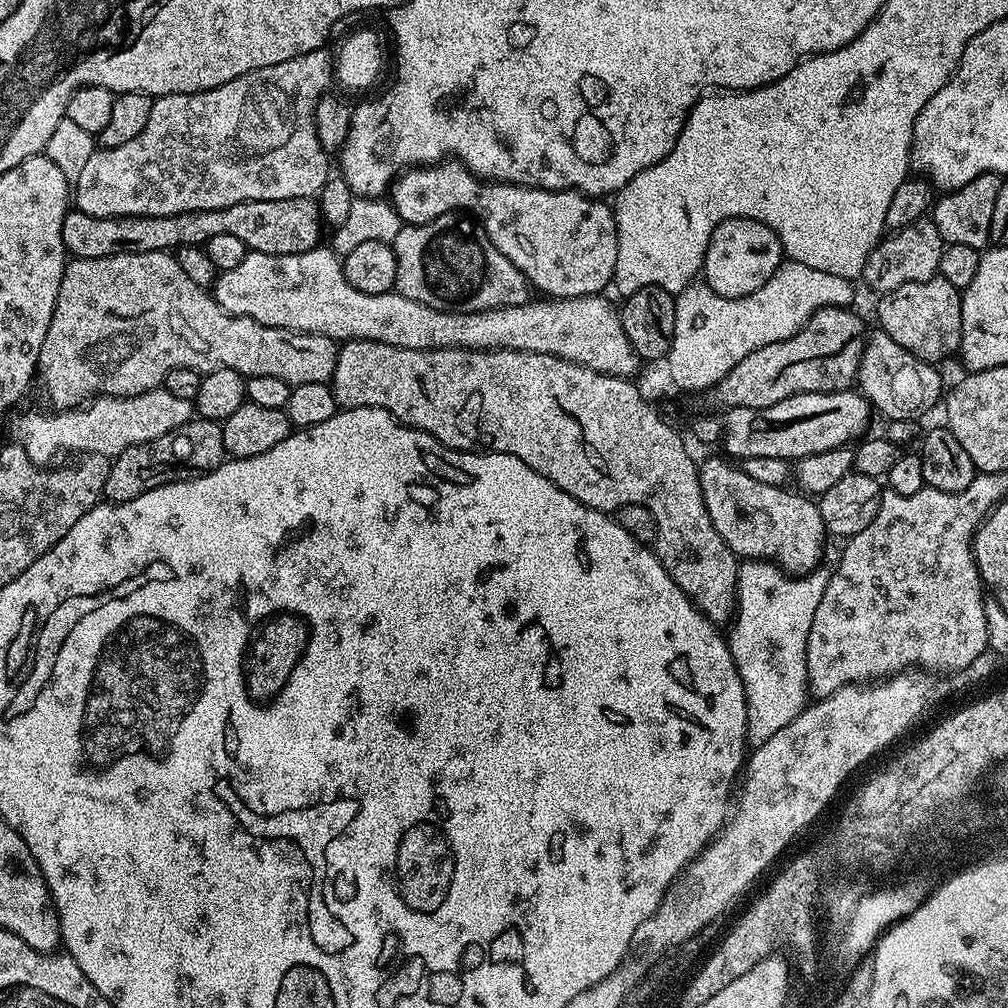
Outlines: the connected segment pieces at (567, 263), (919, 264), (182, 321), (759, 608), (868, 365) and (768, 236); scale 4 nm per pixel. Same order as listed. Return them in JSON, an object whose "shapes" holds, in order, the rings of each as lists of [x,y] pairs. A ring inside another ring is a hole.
{"shapes":[[[[449,158],[438,164],[417,166],[401,172],[392,182],[390,203],[394,211],[400,216],[400,219],[403,220],[404,224],[432,224],[434,218],[438,218],[443,212],[463,210],[465,213],[471,214],[479,223],[483,224],[486,234],[490,238],[490,242],[494,242],[494,246],[498,246],[498,250],[502,250],[502,254],[506,254],[506,258],[510,258],[510,262],[514,262],[514,266],[518,266],[518,270],[527,278],[529,285],[531,285],[535,291],[536,288],[540,291],[537,293],[543,294],[548,298],[569,300],[575,296],[601,295],[601,293],[605,291],[603,288],[606,286],[609,287],[609,285],[612,284],[612,276],[616,273],[616,263],[618,262],[618,234],[616,233],[616,218],[613,205],[595,196],[588,196],[585,192],[577,192],[571,188],[564,188],[560,192],[551,192],[546,188],[527,188],[521,184],[498,184],[494,180],[480,179],[480,177],[474,175],[466,165],[461,164],[459,160]]],[[[931,218],[916,220],[881,239],[875,250],[866,258],[863,283],[868,283],[876,294],[883,294],[898,290],[898,286],[906,286],[910,282],[931,280],[938,273],[944,248],[942,234],[938,234],[938,226],[934,226]]],[[[123,252],[102,258],[69,259],[64,266],[62,286],[58,286],[58,302],[54,302],[54,314],[50,318],[50,330],[46,330],[46,342],[40,347],[38,365],[38,384],[44,387],[44,396],[56,410],[67,410],[81,407],[85,402],[98,396],[137,396],[163,385],[166,374],[170,370],[189,368],[198,373],[213,372],[219,368],[229,368],[247,378],[249,376],[269,375],[280,378],[291,387],[306,385],[308,382],[331,381],[336,365],[337,349],[328,336],[311,336],[308,333],[286,332],[283,328],[270,327],[254,322],[245,316],[232,316],[222,306],[218,306],[215,295],[211,291],[194,286],[193,280],[178,266],[175,255],[167,252]]],[[[744,560],[739,565],[734,623],[731,625],[732,633],[729,631],[726,639],[746,694],[749,745],[755,746],[774,738],[774,734],[778,734],[782,726],[790,726],[790,722],[794,722],[809,703],[806,642],[810,638],[810,625],[814,623],[814,610],[818,610],[818,602],[822,602],[828,577],[827,571],[817,570],[805,572],[799,578],[790,578],[783,568],[766,560]]],[[[879,330],[869,331],[867,333],[864,349],[862,350],[862,362],[860,369],[856,375],[859,391],[865,400],[873,409],[876,408],[888,420],[914,420],[919,421],[923,412],[928,412],[937,404],[942,396],[942,388],[940,392],[940,376],[935,372],[933,365],[926,360],[920,360],[914,354],[910,354],[902,346],[898,346],[898,342],[894,342],[894,338],[890,338],[890,334]]],[[[730,218],[722,221],[710,238],[710,246],[704,255],[702,280],[710,290],[714,290],[714,294],[742,298],[754,294],[754,290],[758,290],[758,286],[778,270],[783,256],[784,248],[770,226],[750,218]]]]}

